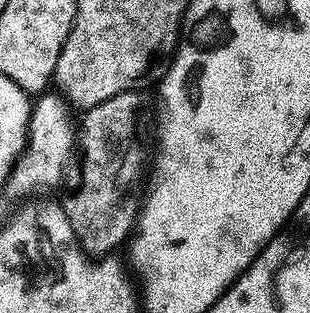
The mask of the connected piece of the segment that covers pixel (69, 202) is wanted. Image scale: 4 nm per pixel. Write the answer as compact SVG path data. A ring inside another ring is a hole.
M136 90L124 91L88 108L75 131L75 158L64 169L65 196L59 202L77 246L89 257L113 253L135 225L139 199L133 194L147 167L147 151L145 155L137 136L137 94Z

